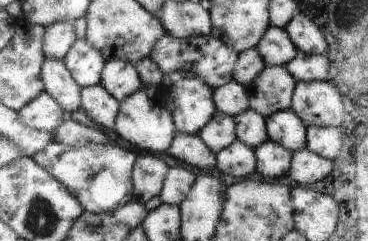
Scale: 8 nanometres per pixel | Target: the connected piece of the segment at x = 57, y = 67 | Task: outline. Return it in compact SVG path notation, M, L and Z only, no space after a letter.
M48 58L43 66L43 79L46 90L69 115L81 108L80 83L72 76L64 60Z

